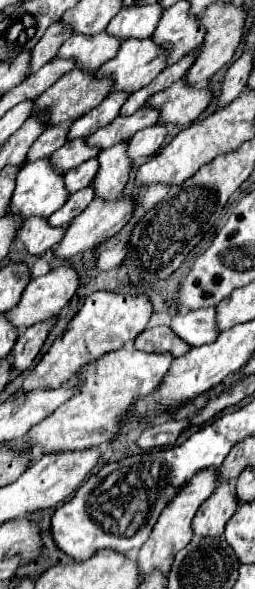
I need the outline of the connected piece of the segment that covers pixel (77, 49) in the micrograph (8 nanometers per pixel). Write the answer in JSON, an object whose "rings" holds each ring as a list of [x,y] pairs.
{"rings":[[[99,33],[95,37],[71,35],[63,47],[59,49],[57,57],[61,59],[75,59],[75,67],[87,73],[95,73],[105,61],[115,57],[121,41],[115,37],[107,37],[107,33]]]}

